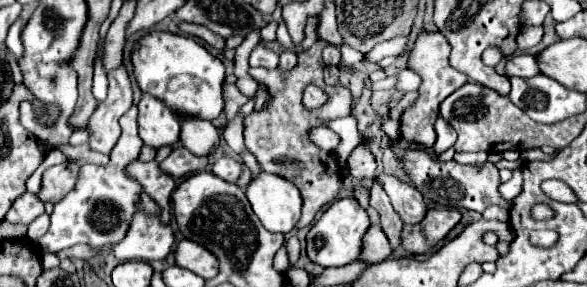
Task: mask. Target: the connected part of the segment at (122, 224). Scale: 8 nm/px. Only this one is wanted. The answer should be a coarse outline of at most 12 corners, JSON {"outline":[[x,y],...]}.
{"outline":[[137,108],[125,112],[109,164],[81,166],[51,214],[39,254],[125,238],[143,186]]}

